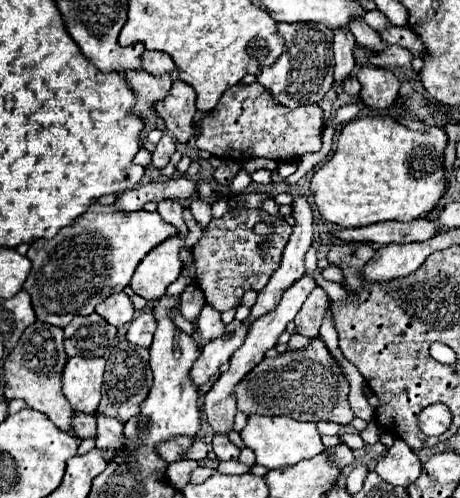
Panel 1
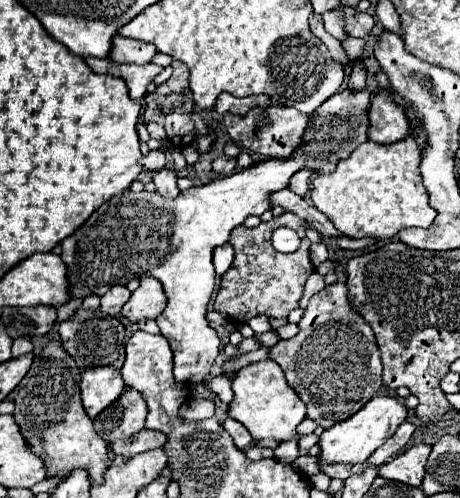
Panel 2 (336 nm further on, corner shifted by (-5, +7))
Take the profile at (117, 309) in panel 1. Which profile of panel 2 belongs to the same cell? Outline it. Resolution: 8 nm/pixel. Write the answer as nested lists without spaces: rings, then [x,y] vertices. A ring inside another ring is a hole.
[[[114,285],[106,295],[102,295],[100,309],[102,309],[102,313],[116,317],[116,315],[120,315],[120,311],[128,299],[130,299],[130,291],[122,285]]]

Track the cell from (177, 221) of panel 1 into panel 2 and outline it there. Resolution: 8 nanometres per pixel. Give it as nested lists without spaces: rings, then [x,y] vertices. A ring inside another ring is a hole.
[[[162,169],[162,171],[156,171],[154,173],[154,185],[156,185],[156,191],[162,195],[162,197],[168,197],[168,199],[174,199],[178,197],[180,189],[176,185],[176,173],[172,169]]]

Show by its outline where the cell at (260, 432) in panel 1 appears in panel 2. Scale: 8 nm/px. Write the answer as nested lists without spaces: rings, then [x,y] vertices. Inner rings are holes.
[[[274,359],[242,367],[232,377],[232,391],[234,399],[230,403],[228,415],[240,421],[248,429],[252,439],[276,439],[278,443],[282,443],[298,437],[296,427],[306,419],[306,405],[286,383],[284,373]]]

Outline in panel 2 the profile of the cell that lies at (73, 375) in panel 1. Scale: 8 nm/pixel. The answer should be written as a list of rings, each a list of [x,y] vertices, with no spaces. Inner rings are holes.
[[[92,367],[82,373],[80,391],[88,417],[96,417],[104,407],[120,397],[124,389],[122,373],[114,367]]]

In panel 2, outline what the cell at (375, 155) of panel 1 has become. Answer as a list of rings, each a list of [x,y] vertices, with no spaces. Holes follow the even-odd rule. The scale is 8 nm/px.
[[[414,135],[390,145],[366,141],[348,159],[338,161],[332,173],[316,173],[312,177],[312,203],[348,237],[390,239],[406,227],[430,227],[436,211],[428,203],[418,161],[420,147]]]

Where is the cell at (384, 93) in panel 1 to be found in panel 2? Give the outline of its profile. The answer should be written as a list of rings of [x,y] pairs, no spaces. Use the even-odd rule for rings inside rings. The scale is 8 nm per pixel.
[[[380,89],[374,93],[368,107],[368,121],[368,137],[376,143],[396,143],[410,133],[406,113],[390,97],[388,89]]]

